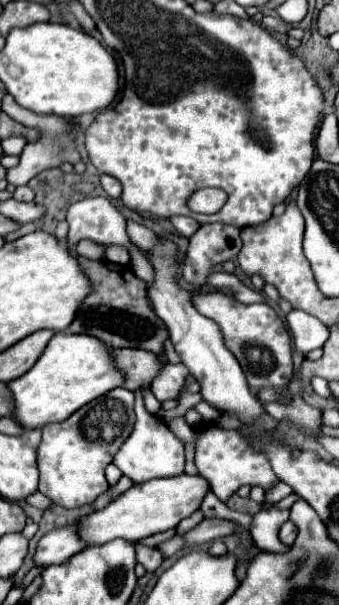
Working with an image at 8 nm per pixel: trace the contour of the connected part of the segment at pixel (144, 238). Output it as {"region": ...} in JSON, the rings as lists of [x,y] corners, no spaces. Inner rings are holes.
{"region":[[[127,221],[127,233],[129,233],[129,237],[131,237],[131,241],[141,249],[141,251],[147,251],[149,249],[149,245],[155,245],[155,239],[157,239],[157,235],[149,229],[149,227],[145,227],[145,225],[141,225],[141,223],[135,223],[135,221]]]}

